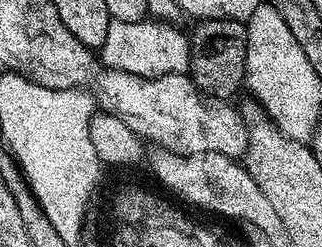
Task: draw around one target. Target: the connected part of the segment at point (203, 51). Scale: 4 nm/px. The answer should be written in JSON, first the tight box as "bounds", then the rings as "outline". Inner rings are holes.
{"bounds":[189,20,247,101],"outline":[[[200,20],[189,33],[191,82],[208,99],[227,101],[245,85],[245,51],[247,26],[242,21]]]}

